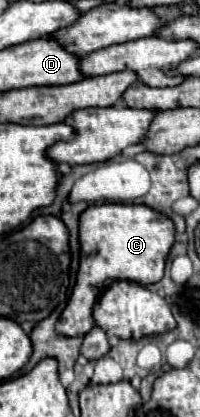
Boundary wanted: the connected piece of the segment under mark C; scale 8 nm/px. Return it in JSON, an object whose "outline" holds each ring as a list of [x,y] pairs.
{"outline":[[[102,203],[90,205],[80,215],[80,269],[72,299],[62,311],[56,331],[66,337],[86,335],[94,327],[92,311],[94,303],[104,287],[114,281],[126,279],[140,285],[152,285],[164,277],[166,257],[174,245],[176,229],[170,217],[148,207],[148,205],[126,205],[126,203]]]}

